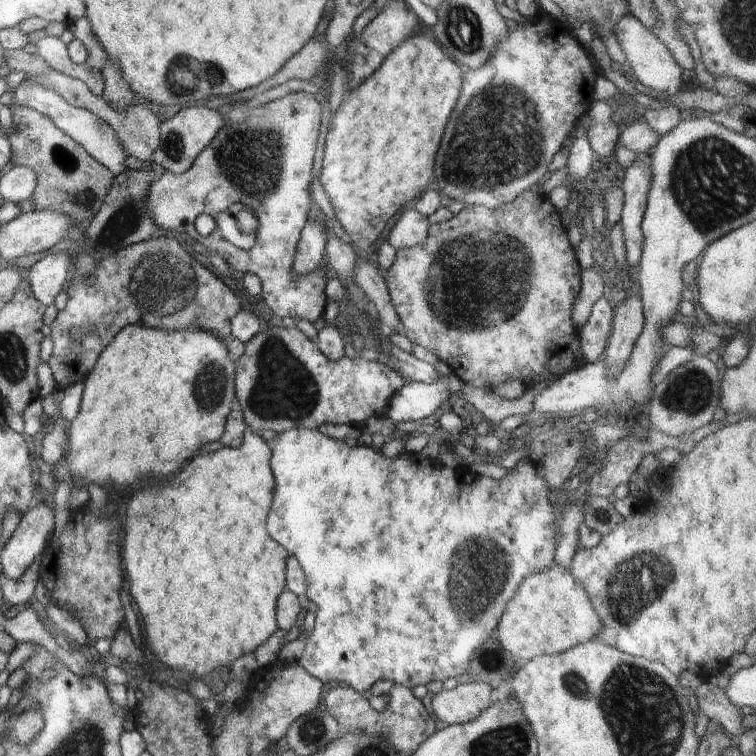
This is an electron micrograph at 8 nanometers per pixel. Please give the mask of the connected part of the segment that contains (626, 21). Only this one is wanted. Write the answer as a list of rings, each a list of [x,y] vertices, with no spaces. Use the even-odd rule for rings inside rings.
[[[632,14],[622,16],[620,22],[614,28],[614,36],[620,44],[620,50],[627,56],[627,64],[632,67],[632,74],[641,81],[646,88],[662,94],[675,95],[683,89],[682,86],[682,68],[674,62],[672,54],[668,48],[654,36],[652,30],[644,28],[641,22],[638,22]]]

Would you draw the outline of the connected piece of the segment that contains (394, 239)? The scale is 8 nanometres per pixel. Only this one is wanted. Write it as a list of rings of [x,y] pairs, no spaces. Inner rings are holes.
[[[408,210],[400,216],[397,221],[393,221],[392,230],[388,236],[388,242],[395,249],[412,248],[424,244],[428,238],[428,222],[427,216],[420,214],[417,210]]]

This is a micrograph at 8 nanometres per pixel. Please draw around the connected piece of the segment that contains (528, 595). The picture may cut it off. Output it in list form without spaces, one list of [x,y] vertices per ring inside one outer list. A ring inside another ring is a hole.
[[[558,564],[526,576],[500,616],[493,638],[516,661],[525,662],[540,655],[557,655],[570,648],[596,641],[604,630],[584,586],[572,578],[569,567]],[[602,628],[602,630],[600,630]]]

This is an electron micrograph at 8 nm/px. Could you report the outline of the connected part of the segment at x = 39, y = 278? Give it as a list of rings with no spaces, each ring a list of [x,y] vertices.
[[[61,251],[44,254],[32,267],[28,284],[42,304],[50,306],[66,287],[72,266],[72,252]]]

